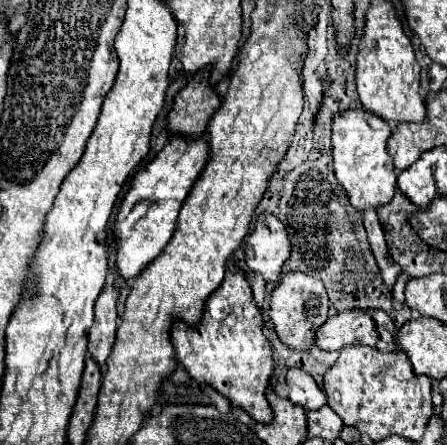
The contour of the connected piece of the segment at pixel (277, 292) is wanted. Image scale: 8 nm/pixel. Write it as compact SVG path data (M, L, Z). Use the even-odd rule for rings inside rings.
M288 272L284 274L284 278L278 282L278 286L270 294L270 320L274 320L274 330L278 338L292 350L312 348L316 330L326 322L326 318L328 318L328 294L326 294L322 280L316 280L314 276L308 276L304 272Z

